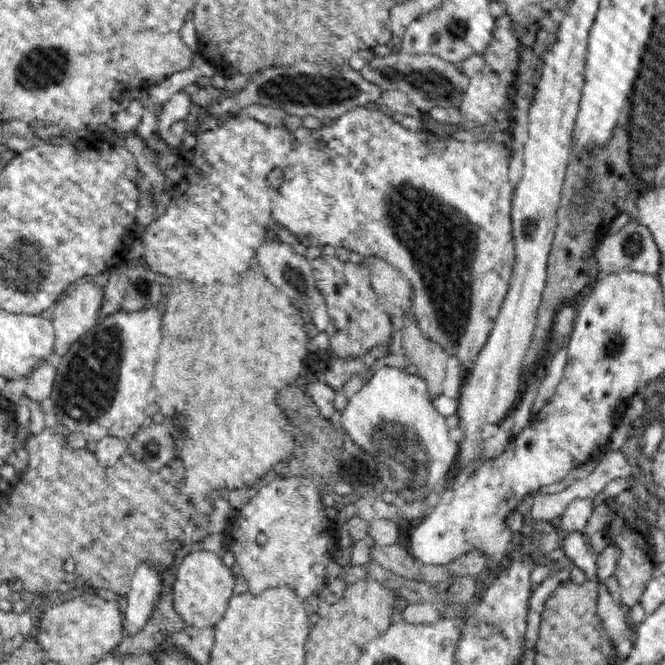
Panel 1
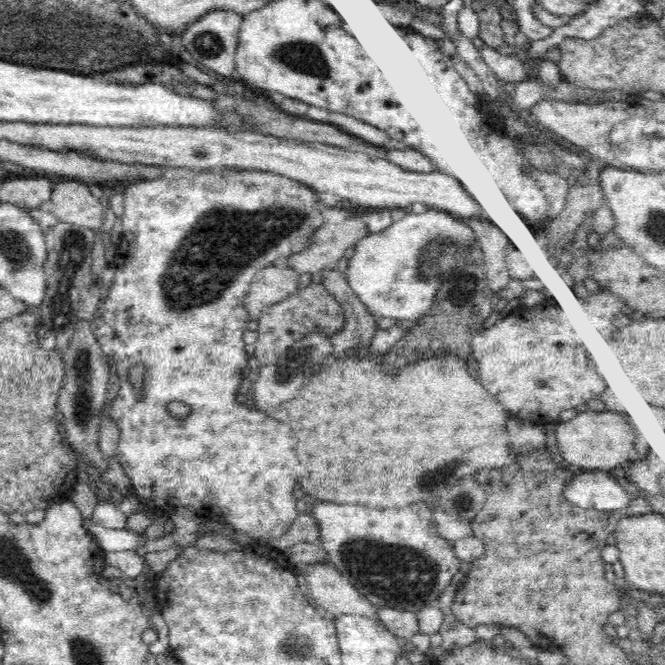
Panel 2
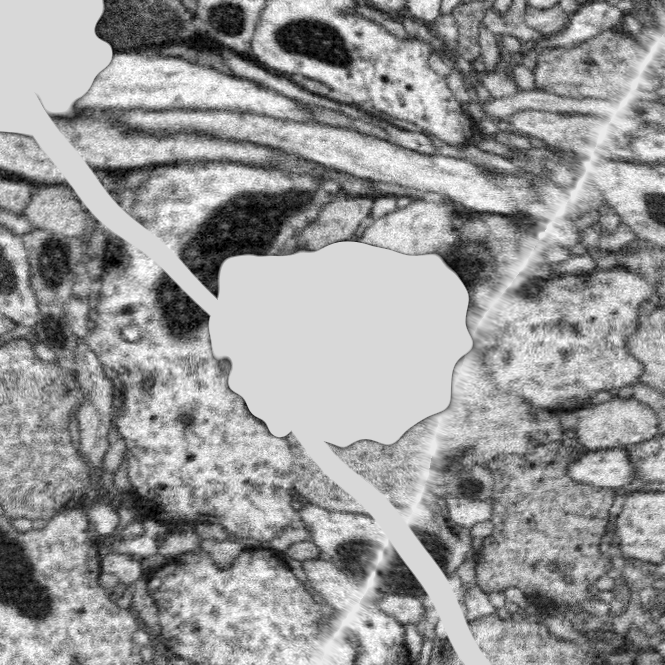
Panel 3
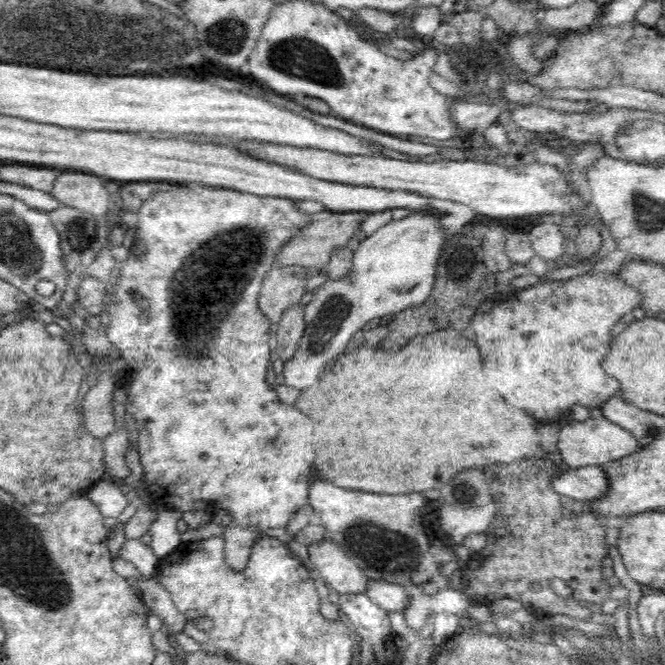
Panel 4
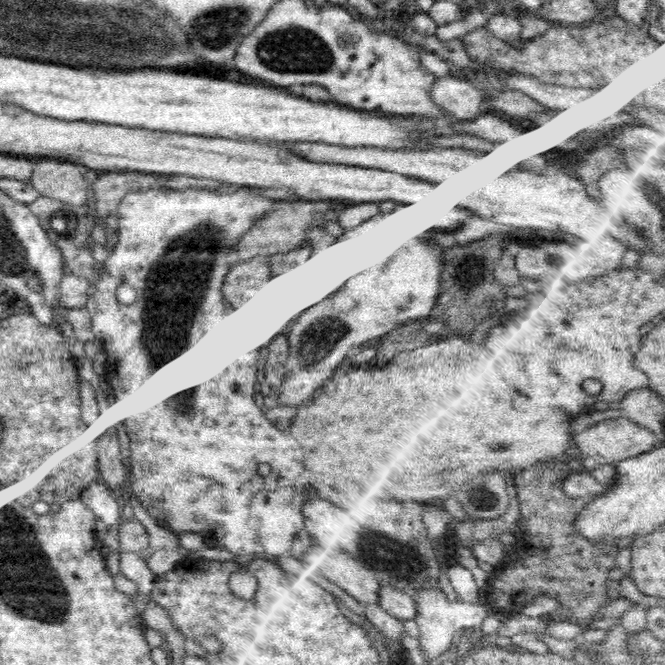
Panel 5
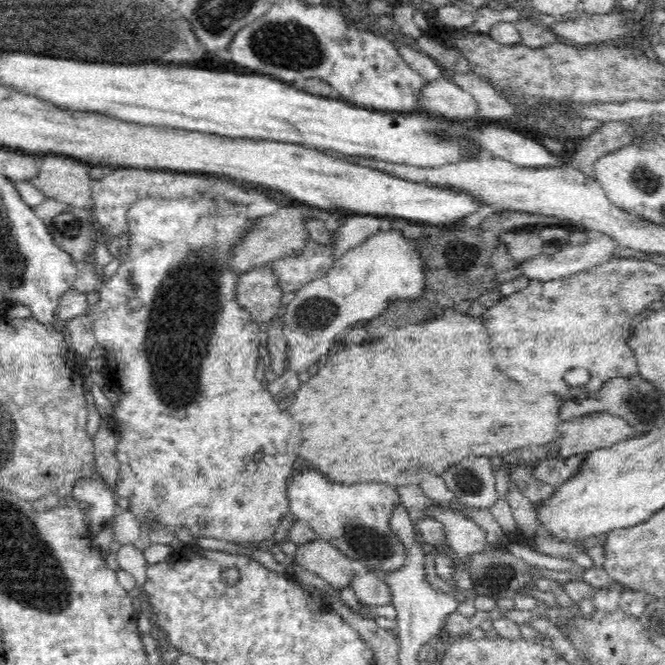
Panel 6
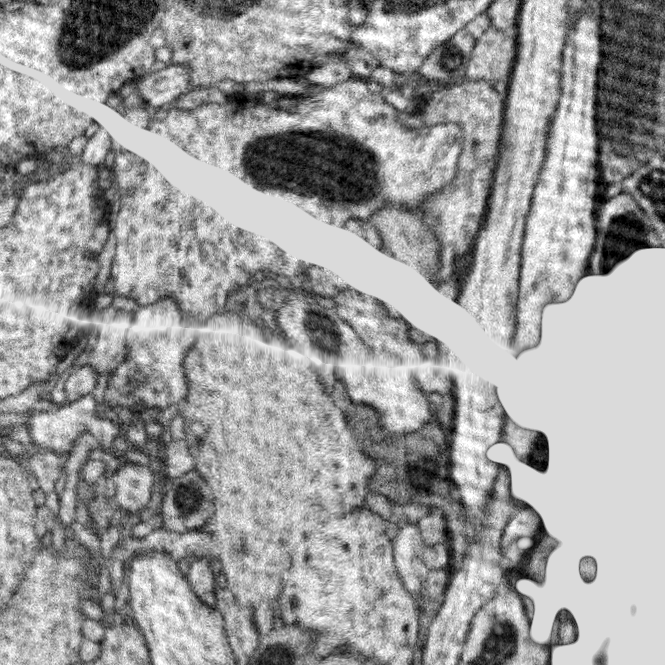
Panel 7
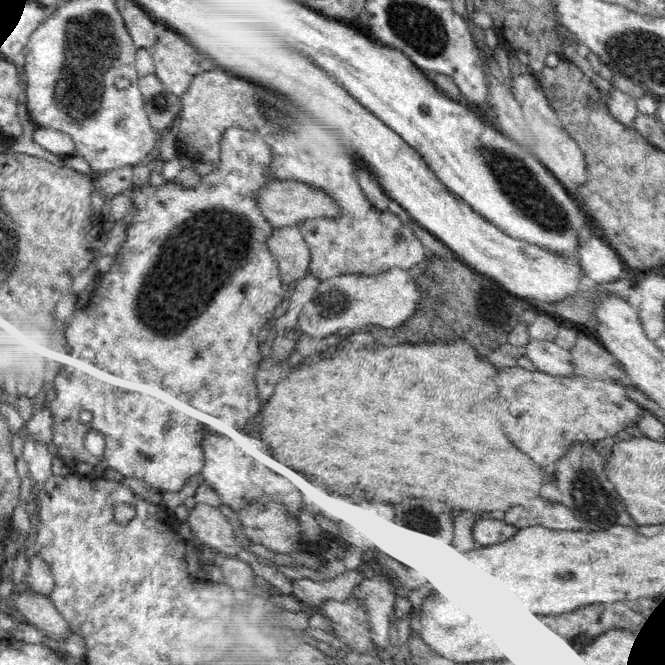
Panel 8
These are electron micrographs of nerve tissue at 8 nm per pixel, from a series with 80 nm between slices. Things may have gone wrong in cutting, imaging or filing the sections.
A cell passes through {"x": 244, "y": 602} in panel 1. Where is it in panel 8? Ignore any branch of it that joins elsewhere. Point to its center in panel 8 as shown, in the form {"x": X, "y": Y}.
{"x": 661, "y": 485}

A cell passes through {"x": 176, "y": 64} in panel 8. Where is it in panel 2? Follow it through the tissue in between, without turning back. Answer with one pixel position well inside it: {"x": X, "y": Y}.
{"x": 71, "y": 203}

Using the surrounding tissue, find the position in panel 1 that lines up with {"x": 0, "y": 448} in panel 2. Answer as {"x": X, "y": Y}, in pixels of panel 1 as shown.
{"x": 263, "y": 5}

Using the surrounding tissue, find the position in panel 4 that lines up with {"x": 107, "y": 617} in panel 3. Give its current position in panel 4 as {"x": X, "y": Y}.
{"x": 124, "y": 602}

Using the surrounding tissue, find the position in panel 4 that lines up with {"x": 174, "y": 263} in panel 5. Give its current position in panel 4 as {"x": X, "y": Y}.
{"x": 201, "y": 274}

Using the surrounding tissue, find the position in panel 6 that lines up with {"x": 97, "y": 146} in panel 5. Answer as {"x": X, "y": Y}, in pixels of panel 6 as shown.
{"x": 104, "y": 146}

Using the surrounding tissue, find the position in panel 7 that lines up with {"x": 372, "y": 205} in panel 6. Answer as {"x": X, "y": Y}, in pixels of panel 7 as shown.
{"x": 464, "y": 390}

